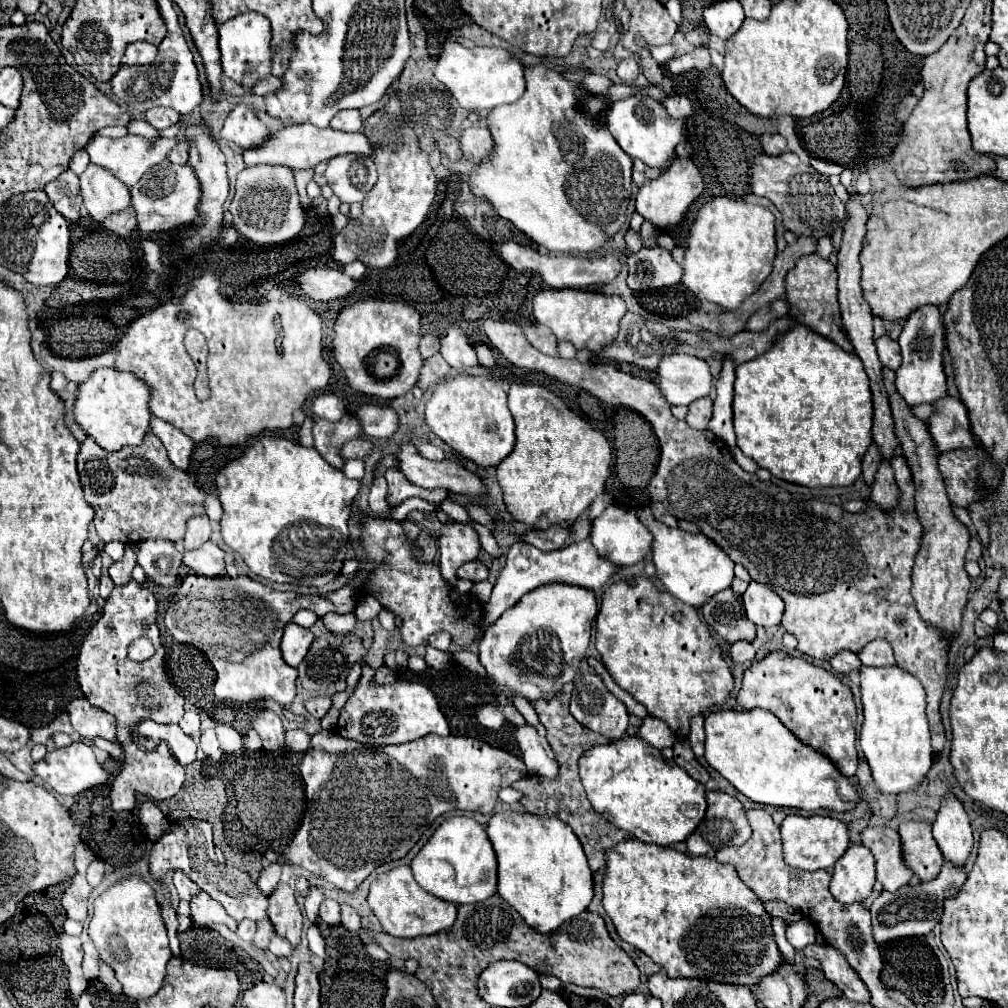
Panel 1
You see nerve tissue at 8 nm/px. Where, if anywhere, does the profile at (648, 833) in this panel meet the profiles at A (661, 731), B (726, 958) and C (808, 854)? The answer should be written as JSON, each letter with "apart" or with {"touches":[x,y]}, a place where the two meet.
{"A":{"touches":[648,743]},"B":{"touches":[650,843]},"C":"apart"}

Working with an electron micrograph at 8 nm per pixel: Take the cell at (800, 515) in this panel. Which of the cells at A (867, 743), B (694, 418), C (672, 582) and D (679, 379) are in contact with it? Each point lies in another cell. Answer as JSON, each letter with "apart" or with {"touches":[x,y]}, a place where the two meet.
{"A":{"touches":[926,703]},"B":{"touches":[693,427]},"C":{"touches":[718,547]},"D":{"touches":[661,393]}}

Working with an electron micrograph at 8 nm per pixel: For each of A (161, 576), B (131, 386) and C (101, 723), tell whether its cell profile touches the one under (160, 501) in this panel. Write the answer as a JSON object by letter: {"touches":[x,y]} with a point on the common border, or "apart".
{"A":{"touches":[156,538]},"B":{"touches":[116,450]},"C":"apart"}

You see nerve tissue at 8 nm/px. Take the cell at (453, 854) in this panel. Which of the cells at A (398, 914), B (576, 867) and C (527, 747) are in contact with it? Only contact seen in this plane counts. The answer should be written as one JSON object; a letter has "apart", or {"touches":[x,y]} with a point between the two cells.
{"A":{"touches":[429,891]},"B":{"touches":[496,857]},"C":"apart"}

